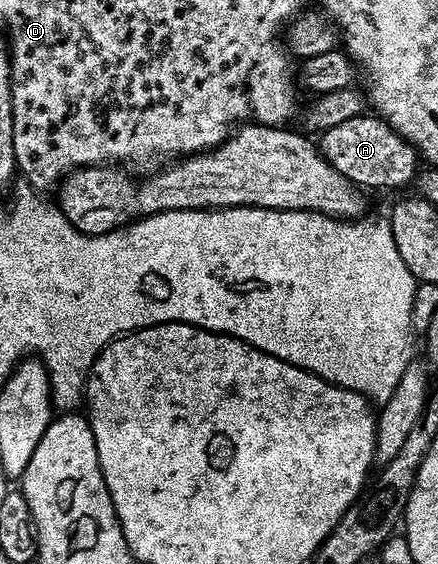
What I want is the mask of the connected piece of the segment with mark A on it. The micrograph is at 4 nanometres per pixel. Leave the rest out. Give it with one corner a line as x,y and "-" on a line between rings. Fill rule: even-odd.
367,112
322,131
318,135
317,145
325,160
329,160
329,164
337,168
341,176
368,191
399,190
410,182
412,185
421,166
421,159
415,149
396,130
382,118

